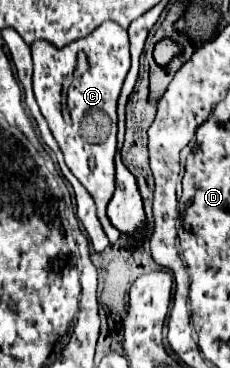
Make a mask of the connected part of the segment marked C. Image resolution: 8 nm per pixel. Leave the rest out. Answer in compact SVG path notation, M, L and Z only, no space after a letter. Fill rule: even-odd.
M105 21L87 37L77 39L75 43L69 43L63 49L57 49L49 41L35 41L31 45L31 53L35 69L33 91L41 113L47 119L49 129L65 155L67 167L95 199L99 221L109 241L115 243L121 233L111 225L105 211L115 191L113 157L117 151L117 97L131 65L127 29L113 21ZM79 53L87 57L87 71L71 81L63 105L63 81L77 73Z

